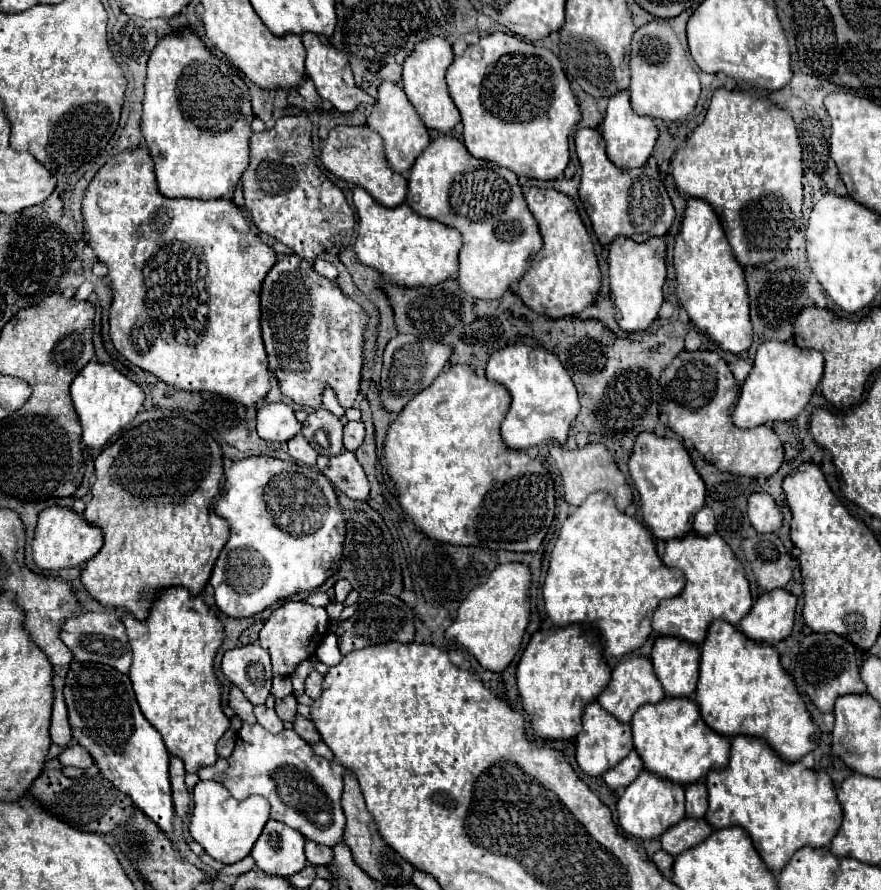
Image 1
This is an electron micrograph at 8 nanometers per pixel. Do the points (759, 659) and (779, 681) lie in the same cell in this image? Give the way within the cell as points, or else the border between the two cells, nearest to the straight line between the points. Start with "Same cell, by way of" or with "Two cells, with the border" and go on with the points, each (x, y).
Same cell, by way of (764, 666), (774, 674)

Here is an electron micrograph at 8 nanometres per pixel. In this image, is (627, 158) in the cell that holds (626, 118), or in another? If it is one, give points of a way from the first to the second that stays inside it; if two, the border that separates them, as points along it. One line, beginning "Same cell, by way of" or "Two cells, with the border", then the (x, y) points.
Same cell, by way of (637, 140)

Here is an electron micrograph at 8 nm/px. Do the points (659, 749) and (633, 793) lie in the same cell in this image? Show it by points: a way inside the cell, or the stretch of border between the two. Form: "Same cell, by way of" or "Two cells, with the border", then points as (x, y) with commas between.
Two cells, with the border (645, 769), (662, 778), (672, 780), (672, 782), (683, 784), (683, 787), (685, 787)

